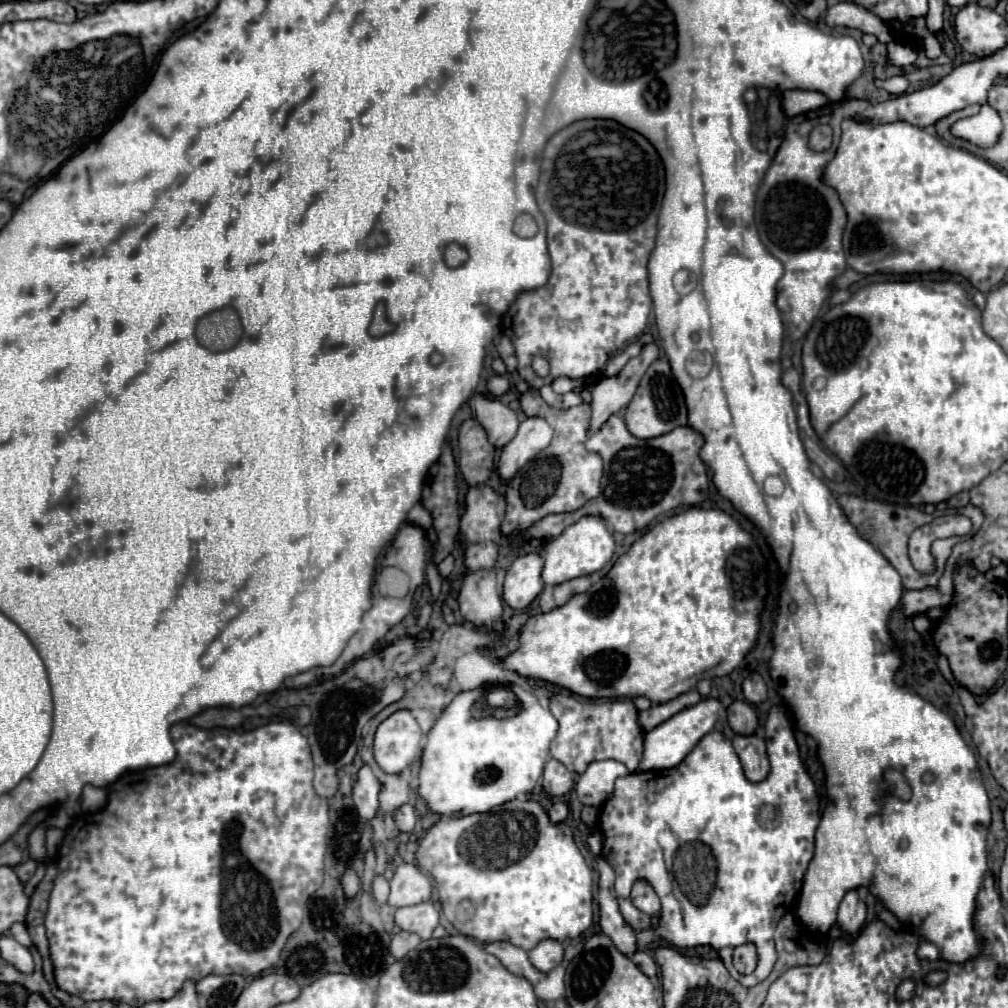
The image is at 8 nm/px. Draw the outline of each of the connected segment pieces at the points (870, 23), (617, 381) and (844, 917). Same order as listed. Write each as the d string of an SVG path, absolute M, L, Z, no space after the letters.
M838 2L838 4L830 6L824 22L828 26L848 26L848 28L864 30L866 34L874 34L884 44L888 44L892 40L888 26L878 16L874 16L872 12L868 12L866 8L862 8L854 2Z
M648 344L642 348L642 354L628 360L628 364L620 370L618 376L614 378L602 378L594 392L592 392L592 422L590 422L590 432L596 432L612 414L616 414L620 408L624 408L636 388L648 366L658 358L658 346Z
M850 890L840 902L836 926L846 934L856 934L860 932L860 928L864 928L864 924L866 924L866 906L858 898L856 890Z

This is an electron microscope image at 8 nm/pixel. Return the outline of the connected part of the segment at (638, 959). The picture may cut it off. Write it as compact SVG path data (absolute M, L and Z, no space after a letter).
M636 950L632 956L630 956L630 960L646 974L646 976L656 976L656 972L658 972L658 966L656 966L656 962L654 962L654 958L650 956L650 954L646 954L646 952L642 952L642 950Z

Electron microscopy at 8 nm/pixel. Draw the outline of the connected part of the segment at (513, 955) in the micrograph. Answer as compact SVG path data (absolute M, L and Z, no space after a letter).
M492 942L492 944L484 944L484 950L488 954L494 954L508 972L512 972L516 976L524 976L532 984L536 984L538 980L544 978L544 974L530 964L528 952L522 948L516 948L512 944L504 944L504 942Z

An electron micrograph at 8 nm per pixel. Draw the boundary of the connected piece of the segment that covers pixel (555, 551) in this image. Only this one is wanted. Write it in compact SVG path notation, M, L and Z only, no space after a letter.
M596 516L580 518L576 524L568 526L556 540L552 538L548 542L546 554L544 554L544 570L542 570L544 584L556 586L566 580L572 580L578 576L588 576L588 574L604 568L614 554L614 546L616 546L614 538L600 518L596 518Z

